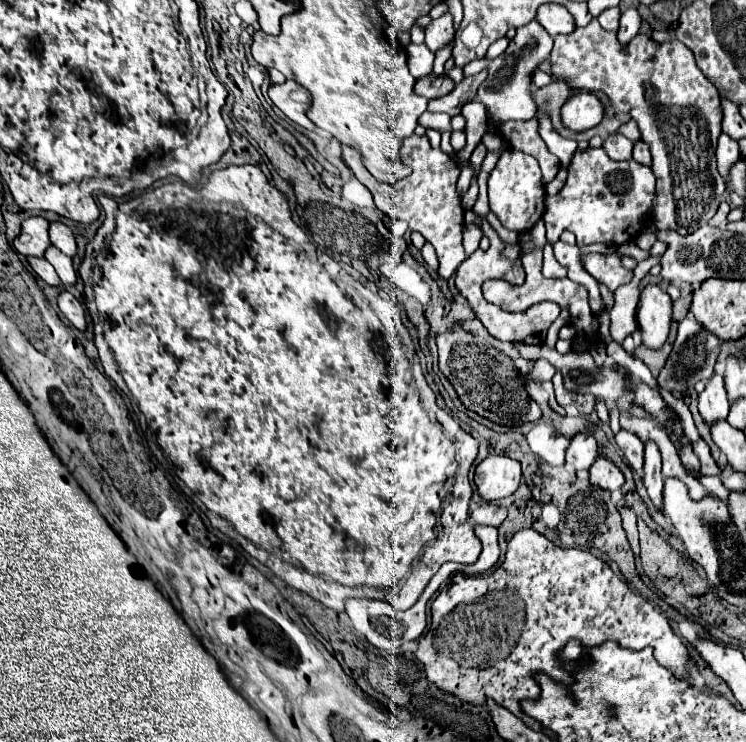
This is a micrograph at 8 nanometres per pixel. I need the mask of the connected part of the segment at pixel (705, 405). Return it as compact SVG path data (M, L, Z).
M713 375L705 387L705 391L699 395L699 413L703 421L711 427L713 423L727 419L729 415L729 401L725 393L723 377Z

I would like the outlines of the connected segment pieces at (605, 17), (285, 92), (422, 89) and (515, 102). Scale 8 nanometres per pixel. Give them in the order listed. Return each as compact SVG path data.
M611 7L611 9L605 9L605 11L597 17L597 21L601 23L603 29L607 29L607 31L617 31L617 29L619 29L619 17L621 17L619 7Z
M285 81L281 85L269 87L271 101L297 125L305 129L315 129L313 121L307 117L307 109L311 105L311 95L305 87L295 81Z
M427 75L427 77L417 79L413 91L421 97L435 99L435 97L447 95L453 87L455 87L455 83L447 75Z
M533 19L531 23L517 29L517 35L509 41L509 47L503 55L499 55L497 59L479 59L479 61L473 61L471 65L465 65L464 77L477 75L483 69L487 71L487 79L481 83L477 99L487 107L489 133L495 133L495 123L527 121L527 119L535 117L537 105L529 91L531 75L539 67L539 63L549 57L551 49L553 49L551 35L541 27L541 23L537 19Z

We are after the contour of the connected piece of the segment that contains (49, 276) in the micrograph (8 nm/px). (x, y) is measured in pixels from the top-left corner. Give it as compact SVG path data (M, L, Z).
M27 259L29 265L33 267L33 271L51 287L63 287L59 275L55 273L55 269L51 267L51 263L47 259Z

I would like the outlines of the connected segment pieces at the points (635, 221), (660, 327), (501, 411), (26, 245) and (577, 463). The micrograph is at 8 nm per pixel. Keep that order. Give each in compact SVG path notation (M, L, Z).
M603 149L575 151L569 163L567 185L553 197L545 201L543 221L546 227L546 239L555 243L563 231L573 231L578 247L591 243L613 243L621 245L625 241L635 241L643 221L651 217L655 195L653 171L637 161L613 161Z
M647 285L641 291L637 321L643 343L649 349L659 349L667 341L671 329L671 307L673 299L659 285Z
M455 325L449 333L437 333L435 339L439 347L439 369L455 387L461 403L469 411L507 427L531 423L541 417L539 405L529 397L525 389L527 381L521 377L511 357L491 347L477 345L473 333L461 325Z
M43 217L25 219L15 239L15 249L25 257L43 257L49 247L49 223Z
M579 433L573 437L573 441L567 449L567 465L571 469L575 469L575 471L589 469L597 457L599 457L599 451L597 451L597 441L593 435Z

